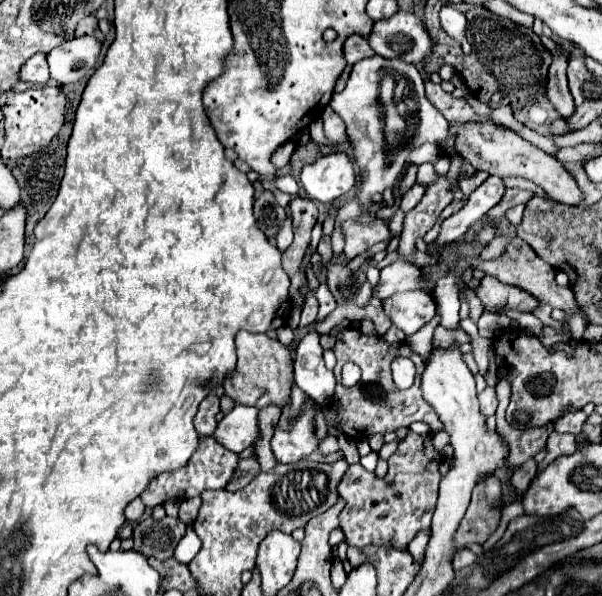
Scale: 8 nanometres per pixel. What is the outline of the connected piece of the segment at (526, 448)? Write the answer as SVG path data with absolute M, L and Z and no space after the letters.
M497 406L495 418L497 418L497 432L499 432L499 434L503 434L503 436L509 440L509 448L511 448L511 452L509 452L507 468L509 468L509 476L511 476L511 474L515 472L515 468L517 468L517 466L521 466L523 462L527 462L529 458L533 458L537 452L541 452L541 450L543 450L543 446L545 446L545 442L547 442L547 436L549 436L549 428L551 428L553 424L549 424L549 426L543 426L543 428L517 430L517 428L513 428L513 426L509 426L509 424L505 422L505 410L503 410L501 406Z

